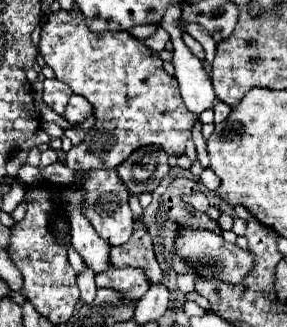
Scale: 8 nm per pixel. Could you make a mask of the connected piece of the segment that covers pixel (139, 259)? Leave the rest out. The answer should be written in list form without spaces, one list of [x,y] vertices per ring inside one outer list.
[[[137,228],[127,244],[111,248],[111,262],[113,266],[137,266],[145,272],[151,272],[149,284],[157,284],[163,280],[163,272],[153,254],[151,236],[143,228]]]

